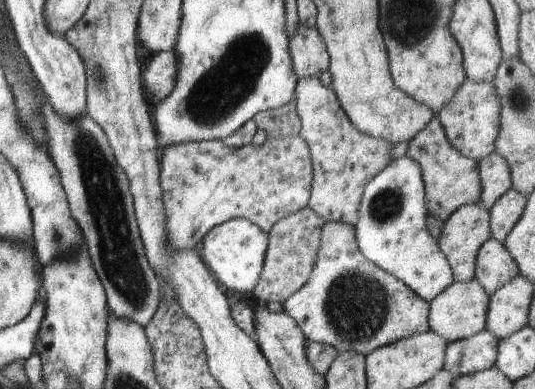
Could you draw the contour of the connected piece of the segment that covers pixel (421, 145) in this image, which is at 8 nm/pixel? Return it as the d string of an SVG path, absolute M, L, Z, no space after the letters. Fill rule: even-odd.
M437 116L425 126L411 141L409 141L406 156L415 160L422 169L422 180L424 183L425 201L428 215L445 221L458 207L467 204L477 204L480 201L481 182L478 163L471 158L460 154L448 141L443 131L441 122Z

